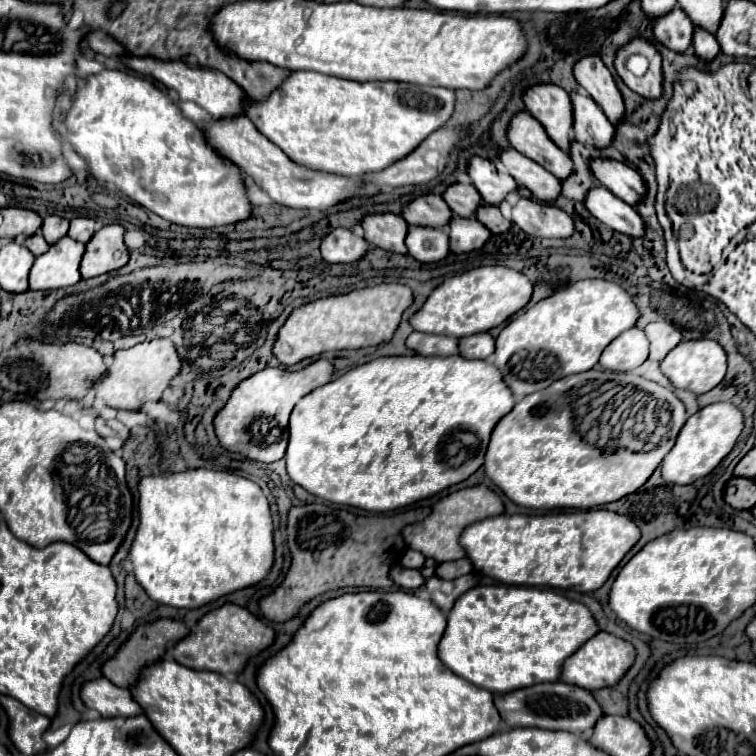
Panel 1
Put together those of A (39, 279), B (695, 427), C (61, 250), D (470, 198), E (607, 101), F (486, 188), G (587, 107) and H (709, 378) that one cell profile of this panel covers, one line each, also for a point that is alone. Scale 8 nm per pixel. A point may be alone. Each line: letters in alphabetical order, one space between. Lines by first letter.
A C
B
D
E
F
G
H

